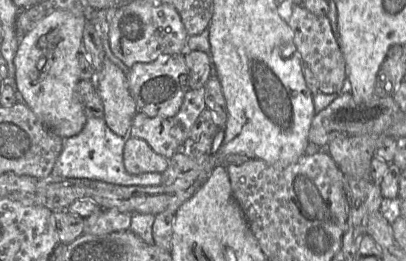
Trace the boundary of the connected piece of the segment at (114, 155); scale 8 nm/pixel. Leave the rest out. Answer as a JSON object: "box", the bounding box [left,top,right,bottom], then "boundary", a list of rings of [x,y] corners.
{"box":[51,115,161,186],"boundary":[[[87,115],[83,129],[77,135],[63,139],[63,148],[53,166],[51,175],[64,178],[87,178],[125,186],[160,185],[161,173],[150,172],[132,175],[126,171],[123,163],[125,141],[126,138],[118,136],[108,127],[104,117]]]}

